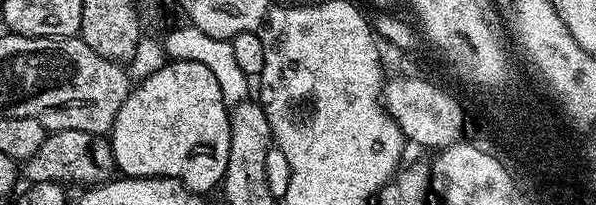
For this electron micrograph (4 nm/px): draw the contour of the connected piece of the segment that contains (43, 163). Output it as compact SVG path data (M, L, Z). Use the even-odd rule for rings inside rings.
M56 129L46 136L39 151L25 162L24 177L27 177L25 180L30 183L57 181L63 187L93 187L104 185L111 180L114 168L114 150L110 148L109 140L103 134L75 129Z

